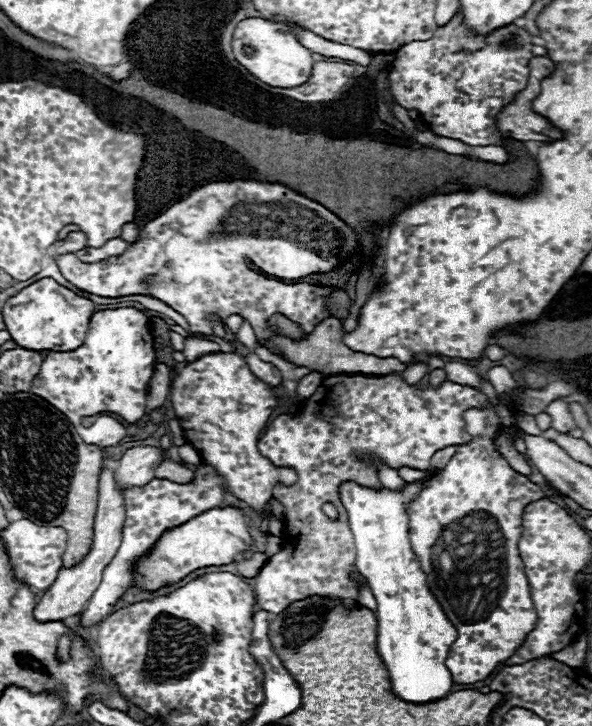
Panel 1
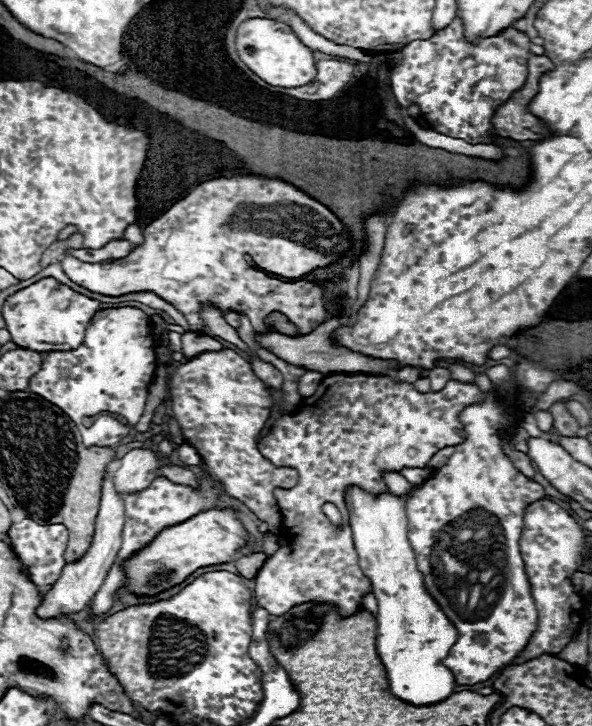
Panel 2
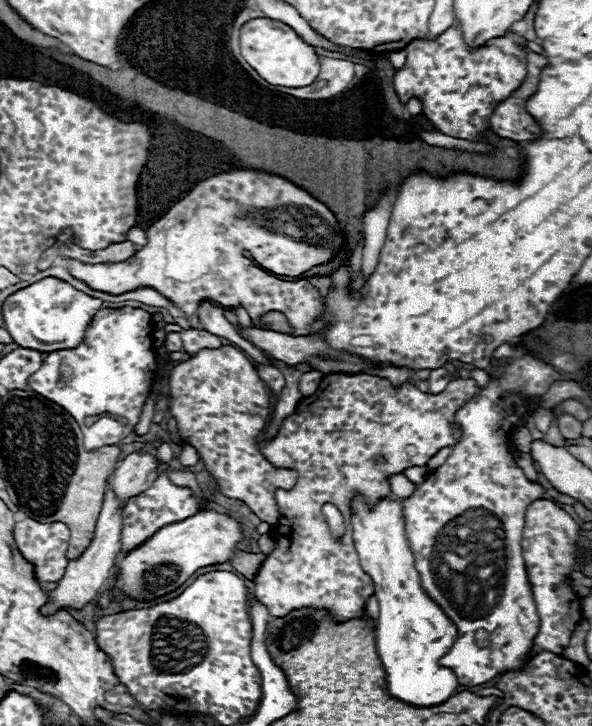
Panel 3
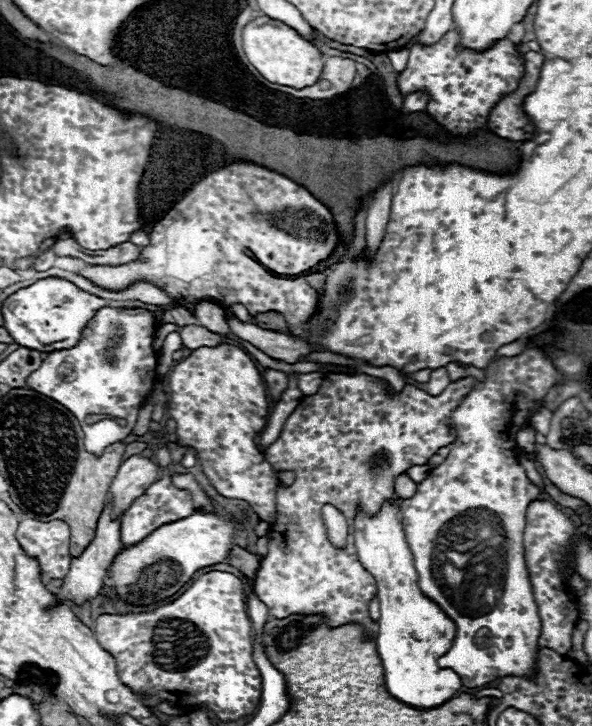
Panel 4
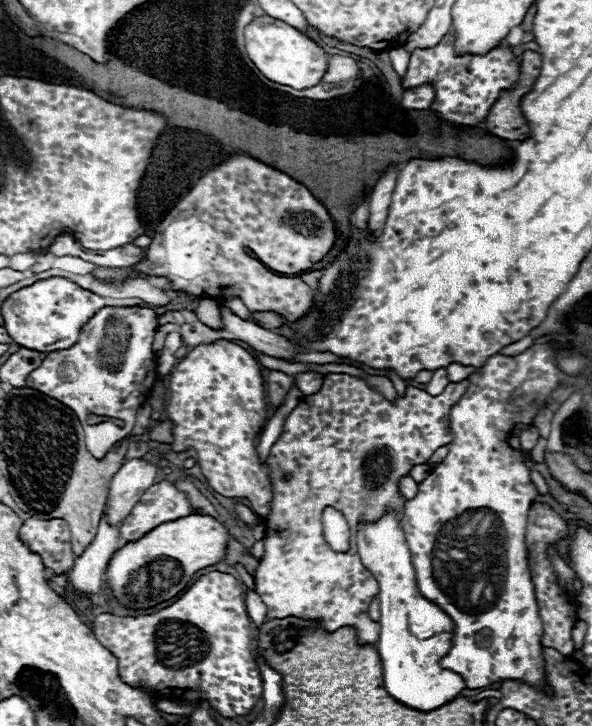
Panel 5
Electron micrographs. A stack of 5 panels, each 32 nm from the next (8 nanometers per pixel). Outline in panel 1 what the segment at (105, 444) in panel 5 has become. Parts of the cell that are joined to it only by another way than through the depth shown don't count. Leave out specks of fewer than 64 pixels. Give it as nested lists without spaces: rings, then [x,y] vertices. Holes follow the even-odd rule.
[[[96,420],[90,428],[78,428],[78,434],[86,444],[110,448],[120,444],[120,440],[126,436],[126,428],[116,420]]]

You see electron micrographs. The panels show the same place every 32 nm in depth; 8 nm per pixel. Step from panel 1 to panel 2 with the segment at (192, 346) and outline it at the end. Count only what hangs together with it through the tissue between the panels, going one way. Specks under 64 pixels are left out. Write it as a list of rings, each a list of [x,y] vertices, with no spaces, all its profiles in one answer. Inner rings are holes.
[[[186,332],[182,336],[182,344],[184,344],[182,352],[188,360],[196,358],[202,352],[212,352],[212,350],[222,348],[222,344],[214,336],[206,336],[206,334],[200,334],[200,332]]]

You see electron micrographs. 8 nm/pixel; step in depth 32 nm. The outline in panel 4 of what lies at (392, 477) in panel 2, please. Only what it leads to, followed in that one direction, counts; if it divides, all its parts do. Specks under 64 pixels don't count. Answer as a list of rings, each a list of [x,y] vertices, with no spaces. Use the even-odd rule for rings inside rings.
[[[402,474],[394,480],[394,492],[398,498],[410,498],[416,492],[416,482],[412,482],[406,474]]]

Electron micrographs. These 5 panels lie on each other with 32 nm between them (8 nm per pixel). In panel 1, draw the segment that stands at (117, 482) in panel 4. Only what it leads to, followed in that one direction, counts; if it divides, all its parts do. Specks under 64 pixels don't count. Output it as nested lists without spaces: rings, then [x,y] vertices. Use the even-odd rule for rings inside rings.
[[[134,446],[124,452],[118,462],[116,476],[124,490],[126,486],[144,486],[154,478],[154,470],[166,458],[166,452],[154,446]]]

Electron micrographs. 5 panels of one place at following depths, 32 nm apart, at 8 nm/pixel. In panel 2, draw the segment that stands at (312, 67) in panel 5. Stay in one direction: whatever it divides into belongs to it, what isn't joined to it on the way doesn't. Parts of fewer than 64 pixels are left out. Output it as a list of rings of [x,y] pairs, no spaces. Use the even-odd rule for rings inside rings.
[[[268,18],[244,20],[236,30],[236,52],[238,58],[270,86],[282,86],[282,88],[304,86],[316,74],[316,60],[312,56],[312,50],[306,48],[298,40],[298,36],[290,30],[290,26],[284,22]]]

